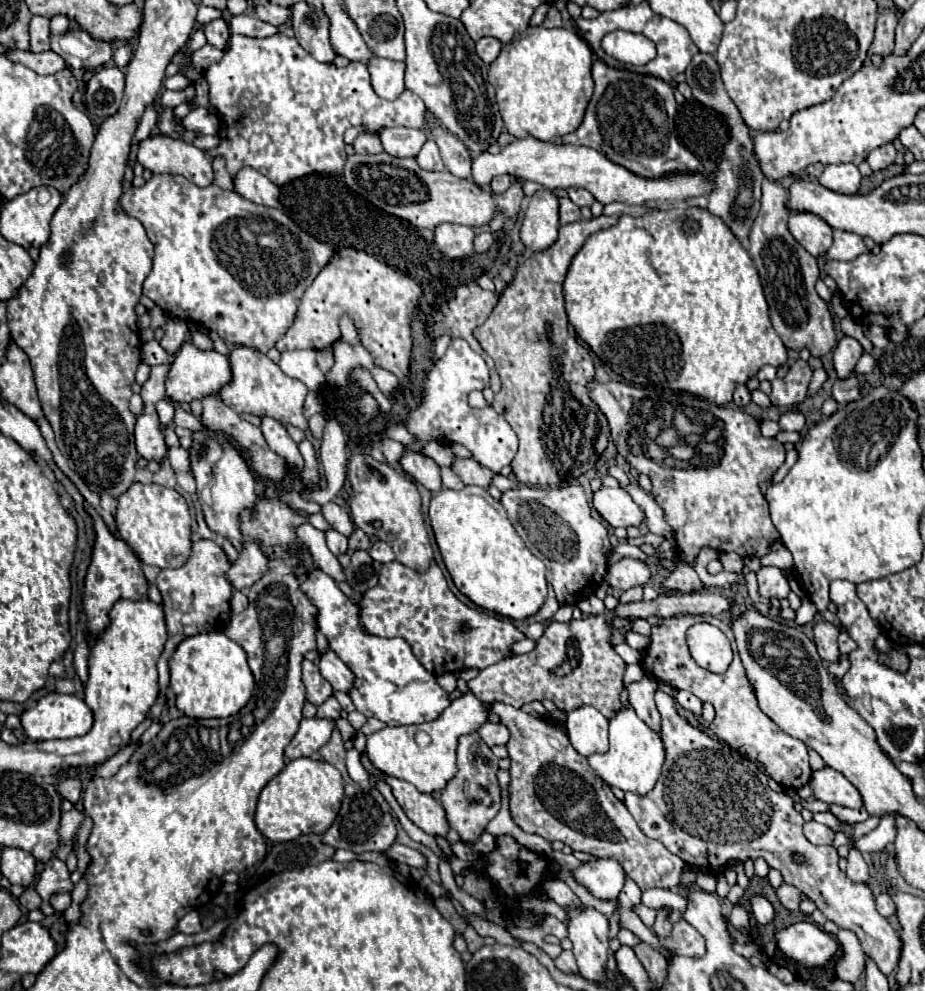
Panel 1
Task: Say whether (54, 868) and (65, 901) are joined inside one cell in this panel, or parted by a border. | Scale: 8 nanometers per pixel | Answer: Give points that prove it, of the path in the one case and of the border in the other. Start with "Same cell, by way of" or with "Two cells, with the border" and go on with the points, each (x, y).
Two cells, with the border (53, 912), (53, 908), (49, 903), (49, 899), (51, 898), (51, 896), (56, 893), (71, 893)

